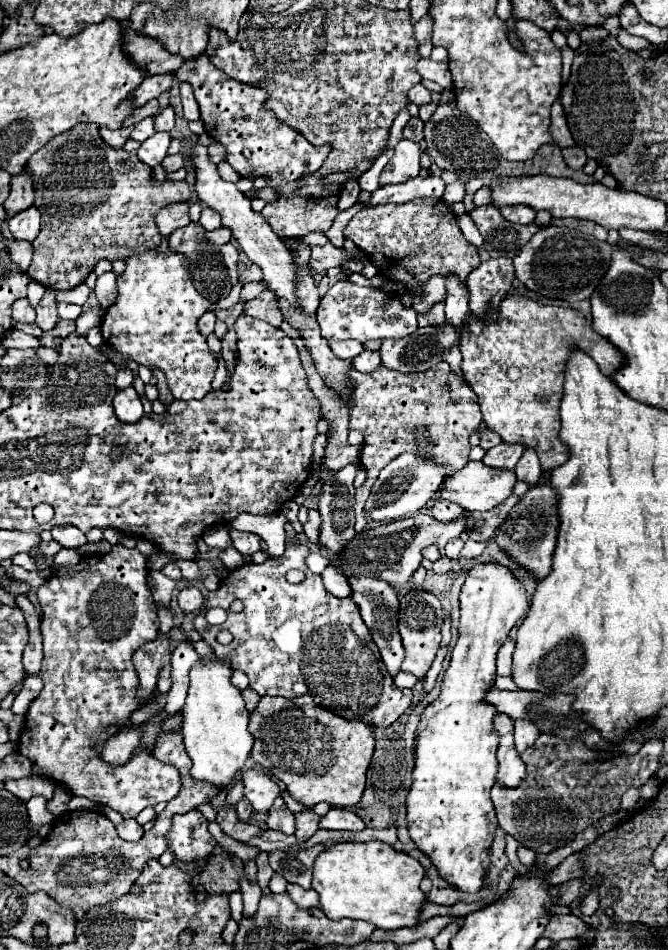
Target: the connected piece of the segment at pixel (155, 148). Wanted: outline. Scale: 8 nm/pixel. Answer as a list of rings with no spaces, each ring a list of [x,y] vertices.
[[[156,132],[156,134],[152,134],[146,142],[142,142],[142,146],[140,146],[140,150],[138,150],[138,158],[144,162],[144,164],[148,164],[148,166],[158,166],[162,160],[164,160],[164,156],[166,156],[166,152],[168,152],[168,146],[170,146],[170,134],[168,132]]]

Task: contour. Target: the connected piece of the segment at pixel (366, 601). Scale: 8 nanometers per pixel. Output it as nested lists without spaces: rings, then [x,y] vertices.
[[[350,578],[350,586],[352,586],[352,600],[358,604],[360,614],[372,634],[372,640],[376,642],[380,656],[386,664],[386,670],[396,676],[400,672],[400,664],[404,660],[404,648],[400,642],[400,634],[398,634],[398,596],[396,590],[392,586],[388,586],[382,580],[376,578]]]

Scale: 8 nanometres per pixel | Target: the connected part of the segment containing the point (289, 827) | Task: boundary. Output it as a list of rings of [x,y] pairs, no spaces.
[[[280,796],[276,798],[274,806],[270,808],[266,824],[268,824],[270,830],[280,830],[280,832],[284,832],[284,834],[294,834],[294,830],[296,830],[294,814],[286,808],[286,804],[284,804],[284,800],[282,800]]]

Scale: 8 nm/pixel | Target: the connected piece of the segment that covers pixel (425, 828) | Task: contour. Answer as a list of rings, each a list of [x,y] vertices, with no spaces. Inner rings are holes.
[[[498,562],[476,564],[468,570],[466,582],[460,592],[460,624],[458,624],[458,642],[452,650],[450,666],[442,680],[440,696],[424,710],[418,724],[418,742],[416,742],[416,766],[414,782],[406,798],[408,808],[408,830],[416,846],[430,856],[438,866],[440,876],[446,878],[452,886],[464,892],[478,892],[486,866],[490,862],[488,848],[498,826],[494,806],[490,800],[490,790],[496,782],[496,750],[498,750],[498,732],[494,730],[496,710],[486,704],[486,694],[494,686],[496,678],[496,652],[502,642],[508,638],[508,632],[518,624],[518,620],[528,612],[528,596],[524,584],[514,572]]]

